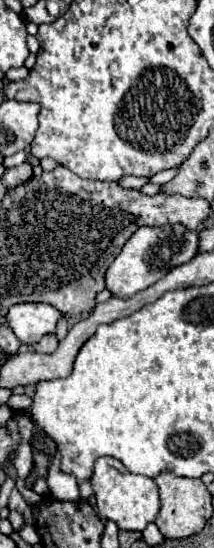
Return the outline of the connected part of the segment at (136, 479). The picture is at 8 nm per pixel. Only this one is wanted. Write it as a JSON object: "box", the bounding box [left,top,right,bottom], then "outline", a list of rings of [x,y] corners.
{"box":[90,456,160,532],"outline":[[[104,456],[104,458],[96,460],[90,482],[92,482],[94,494],[96,494],[98,514],[106,520],[116,522],[120,530],[142,532],[150,522],[156,520],[158,510],[160,510],[160,500],[158,500],[158,486],[152,478],[132,474],[124,468],[124,464],[120,460]]]}

